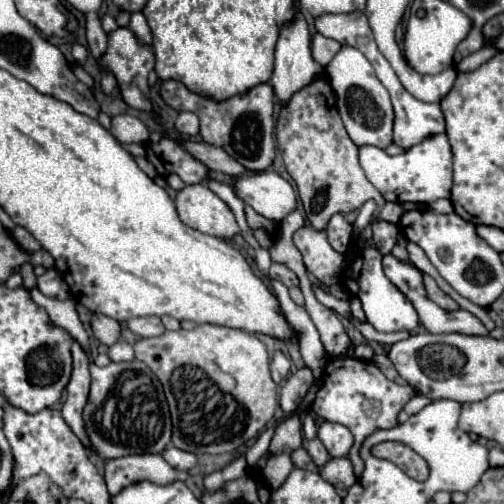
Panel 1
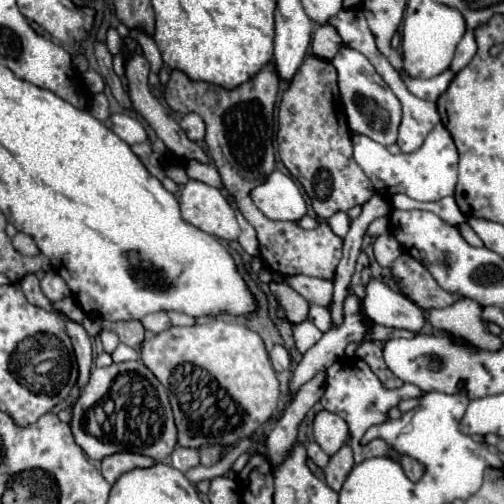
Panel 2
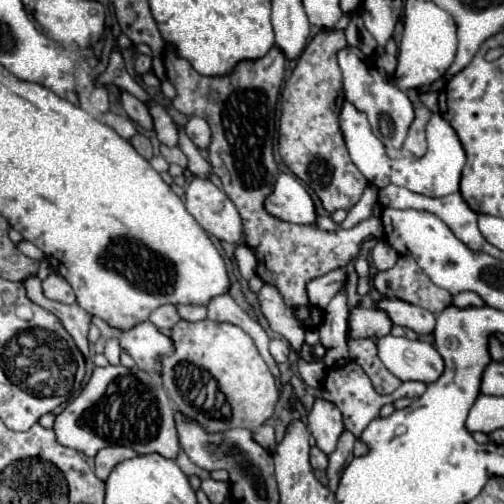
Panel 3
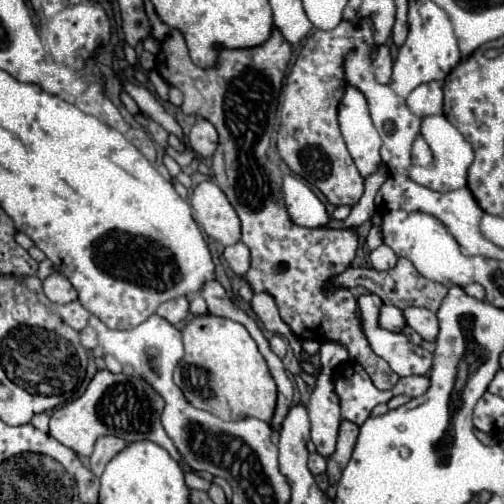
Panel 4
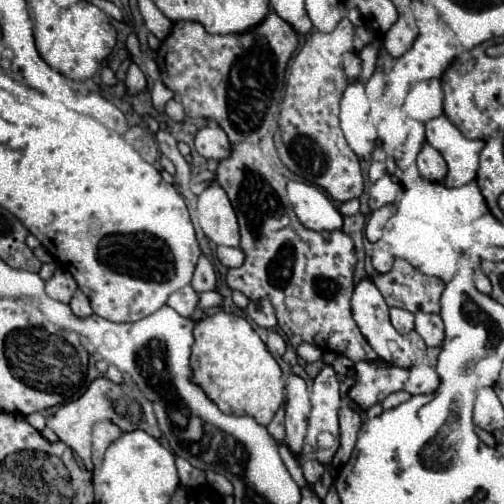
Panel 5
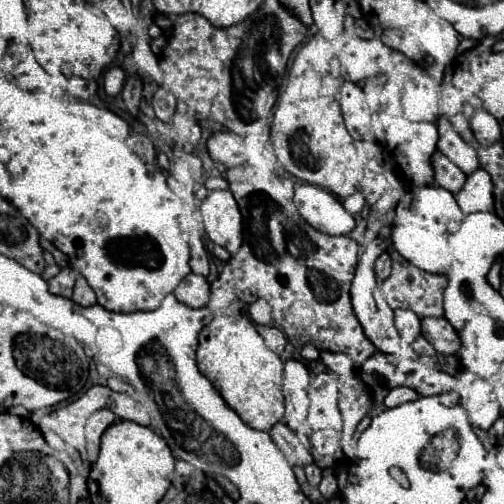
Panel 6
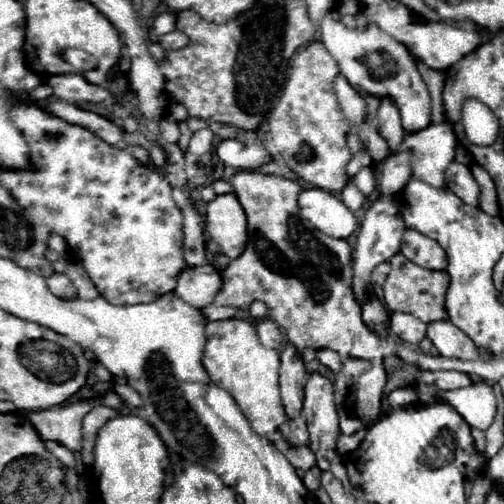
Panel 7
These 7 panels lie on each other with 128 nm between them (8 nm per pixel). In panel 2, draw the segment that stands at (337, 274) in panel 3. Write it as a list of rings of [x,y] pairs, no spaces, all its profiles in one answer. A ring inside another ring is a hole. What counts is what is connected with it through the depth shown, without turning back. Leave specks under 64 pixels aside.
[[[272,274],[272,280],[292,286],[300,296],[304,296],[312,304],[328,306],[330,300],[332,300],[332,282],[328,282],[328,280],[310,278],[310,276],[304,276],[304,274],[296,274],[296,276]]]

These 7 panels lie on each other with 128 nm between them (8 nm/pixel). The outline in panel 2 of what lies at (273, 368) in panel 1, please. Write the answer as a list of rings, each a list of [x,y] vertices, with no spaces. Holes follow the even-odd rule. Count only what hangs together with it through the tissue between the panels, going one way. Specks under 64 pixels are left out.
[[[274,346],[272,352],[270,352],[270,362],[274,366],[276,372],[282,372],[282,370],[288,370],[290,366],[290,356],[288,352],[284,350],[284,346]]]

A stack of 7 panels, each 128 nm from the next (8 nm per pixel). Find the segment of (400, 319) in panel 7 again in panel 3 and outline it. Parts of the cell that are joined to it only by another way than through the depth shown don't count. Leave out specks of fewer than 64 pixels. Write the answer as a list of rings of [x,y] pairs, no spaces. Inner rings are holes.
[[[354,306],[350,308],[350,314],[348,314],[348,332],[346,332],[346,338],[372,338],[372,340],[378,340],[386,334],[390,334],[390,328],[392,328],[392,322],[390,318],[380,312],[380,310],[368,310],[368,308],[362,308],[362,306]]]

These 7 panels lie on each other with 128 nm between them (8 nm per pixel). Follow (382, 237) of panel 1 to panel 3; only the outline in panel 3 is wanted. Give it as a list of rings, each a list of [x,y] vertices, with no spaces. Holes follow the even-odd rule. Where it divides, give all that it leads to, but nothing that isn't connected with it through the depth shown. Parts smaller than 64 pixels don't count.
[[[378,240],[376,246],[372,248],[372,262],[378,270],[388,270],[396,264],[398,260],[398,252],[386,242],[386,240]]]

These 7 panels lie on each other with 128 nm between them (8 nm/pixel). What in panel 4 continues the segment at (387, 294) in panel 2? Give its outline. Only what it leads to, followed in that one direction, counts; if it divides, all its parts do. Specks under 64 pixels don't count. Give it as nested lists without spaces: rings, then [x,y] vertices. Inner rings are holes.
[[[406,308],[404,310],[406,324],[414,328],[424,340],[436,340],[438,336],[438,320],[436,314],[430,312],[428,308]]]

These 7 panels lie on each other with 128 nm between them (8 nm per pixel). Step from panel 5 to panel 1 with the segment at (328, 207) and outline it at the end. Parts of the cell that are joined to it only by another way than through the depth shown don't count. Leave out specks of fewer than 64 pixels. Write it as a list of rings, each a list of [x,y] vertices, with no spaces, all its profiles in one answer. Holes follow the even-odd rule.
[[[256,172],[234,178],[234,192],[244,204],[250,204],[260,216],[280,222],[296,208],[292,186],[276,172]]]

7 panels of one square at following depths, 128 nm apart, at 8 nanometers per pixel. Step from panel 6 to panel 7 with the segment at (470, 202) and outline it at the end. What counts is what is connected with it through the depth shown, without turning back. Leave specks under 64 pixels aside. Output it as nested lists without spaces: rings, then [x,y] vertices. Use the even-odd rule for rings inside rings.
[[[472,164],[472,176],[476,176],[476,182],[480,184],[480,200],[478,206],[488,212],[488,216],[498,214],[498,200],[496,200],[496,182],[480,164]]]

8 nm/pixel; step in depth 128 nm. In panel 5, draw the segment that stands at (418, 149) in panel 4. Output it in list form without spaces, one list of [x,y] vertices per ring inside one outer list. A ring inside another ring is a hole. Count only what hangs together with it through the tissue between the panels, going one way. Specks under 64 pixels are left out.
[[[424,142],[424,148],[418,154],[418,170],[422,176],[432,178],[440,182],[446,176],[446,162],[438,150],[434,150],[428,142]]]

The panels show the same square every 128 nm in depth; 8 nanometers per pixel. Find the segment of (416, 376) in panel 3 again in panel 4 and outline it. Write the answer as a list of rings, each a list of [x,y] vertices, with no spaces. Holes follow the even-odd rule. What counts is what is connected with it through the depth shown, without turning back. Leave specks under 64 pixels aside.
[[[366,294],[366,296],[360,296],[358,300],[358,306],[360,306],[360,312],[362,312],[362,322],[364,322],[364,334],[372,346],[372,350],[376,352],[376,356],[384,358],[388,362],[388,366],[398,374],[398,376],[428,376],[430,370],[432,370],[432,354],[422,348],[422,346],[416,346],[412,344],[404,334],[396,334],[396,332],[390,332],[390,330],[382,330],[378,326],[378,312],[380,312],[380,306],[382,306],[382,300],[376,296],[376,294]]]

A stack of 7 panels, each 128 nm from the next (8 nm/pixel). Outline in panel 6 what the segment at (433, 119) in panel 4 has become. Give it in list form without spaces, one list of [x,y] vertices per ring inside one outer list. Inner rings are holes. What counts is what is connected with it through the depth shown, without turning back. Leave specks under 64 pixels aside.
[[[440,116],[436,120],[436,126],[438,126],[438,150],[450,158],[466,176],[476,172],[476,168],[480,168],[480,158],[478,158],[478,152],[474,146],[470,146],[452,126],[450,122]]]

